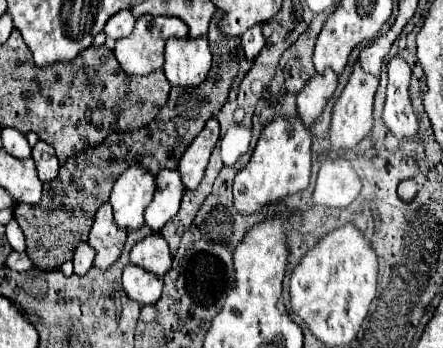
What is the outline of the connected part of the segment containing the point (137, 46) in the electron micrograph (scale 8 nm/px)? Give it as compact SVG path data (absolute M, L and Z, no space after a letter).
M141 16L137 18L137 26L133 30L131 36L121 38L115 42L115 58L119 62L119 66L133 76L145 76L153 70L159 70L163 64L163 50L165 50L165 42L175 36L175 38L187 38L189 36L189 28L185 26L185 22L181 22L175 16Z

